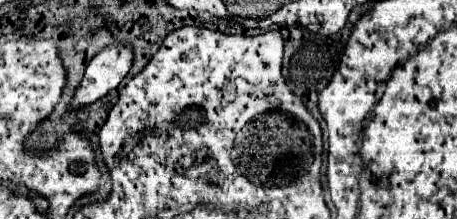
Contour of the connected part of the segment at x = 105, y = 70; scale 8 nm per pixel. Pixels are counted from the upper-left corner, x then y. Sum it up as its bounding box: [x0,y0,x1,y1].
[71,42,131,108]

